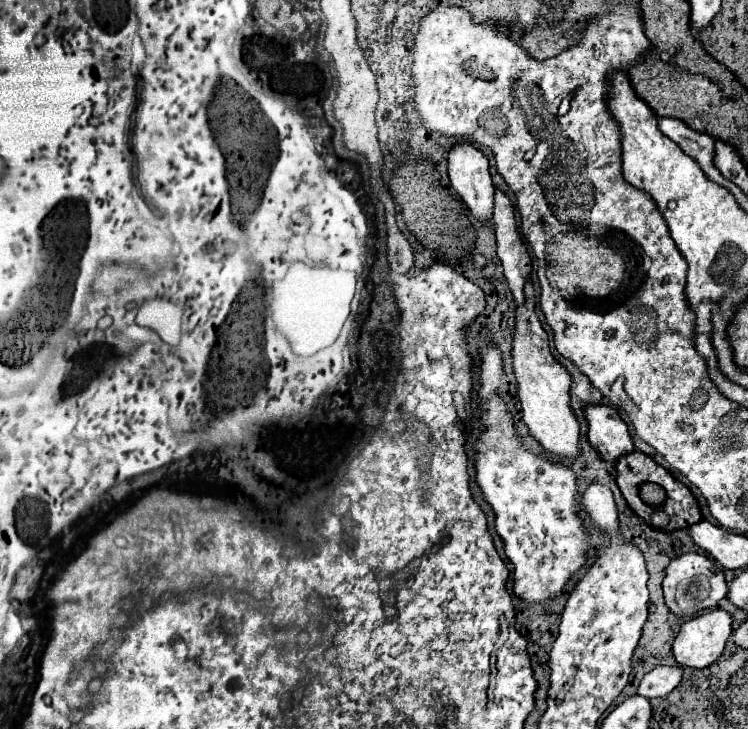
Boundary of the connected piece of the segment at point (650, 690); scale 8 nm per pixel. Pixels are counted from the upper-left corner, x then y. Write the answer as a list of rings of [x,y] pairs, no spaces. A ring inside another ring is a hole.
[[[658,665],[650,673],[644,675],[638,687],[638,695],[652,699],[652,697],[666,697],[670,691],[678,687],[682,681],[682,667],[668,667],[668,665]]]

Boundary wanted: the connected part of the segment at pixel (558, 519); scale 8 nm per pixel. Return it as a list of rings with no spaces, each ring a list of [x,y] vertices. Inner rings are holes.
[[[484,347],[480,373],[482,387],[478,397],[486,431],[476,443],[476,481],[484,499],[494,505],[496,531],[506,543],[506,557],[514,563],[514,593],[526,603],[546,601],[560,595],[566,581],[586,563],[588,545],[582,521],[578,519],[580,505],[576,503],[576,477],[572,469],[550,463],[542,455],[534,455],[520,445],[508,407],[498,395],[502,385],[500,375],[500,351],[496,347]]]

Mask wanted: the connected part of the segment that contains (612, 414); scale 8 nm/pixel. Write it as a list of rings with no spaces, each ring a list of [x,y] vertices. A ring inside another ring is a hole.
[[[590,405],[586,409],[586,419],[590,445],[600,453],[604,461],[616,463],[626,453],[636,451],[628,425],[612,407]]]

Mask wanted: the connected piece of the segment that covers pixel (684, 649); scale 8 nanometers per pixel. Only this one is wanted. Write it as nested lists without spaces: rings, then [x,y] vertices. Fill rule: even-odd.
[[[710,609],[682,623],[672,651],[682,667],[702,669],[712,665],[732,635],[732,617],[724,609]]]

